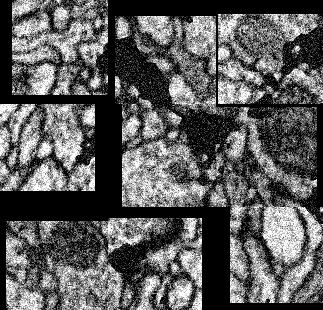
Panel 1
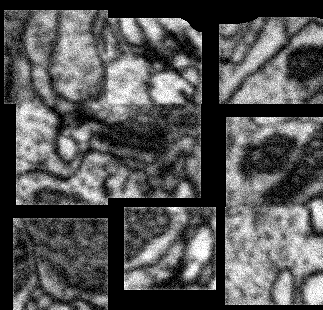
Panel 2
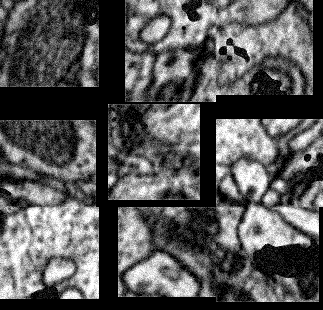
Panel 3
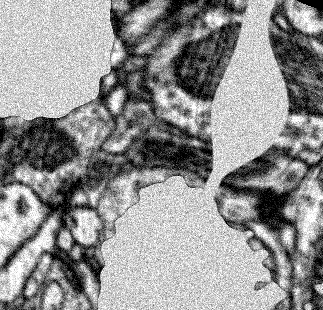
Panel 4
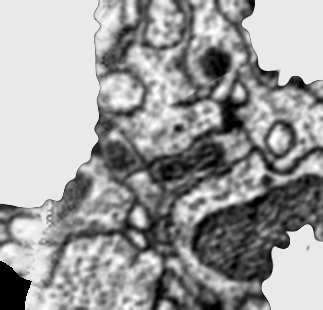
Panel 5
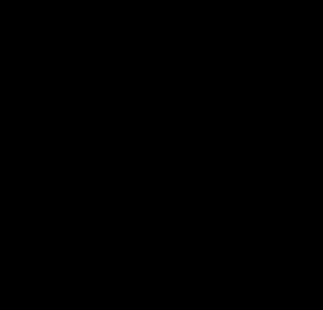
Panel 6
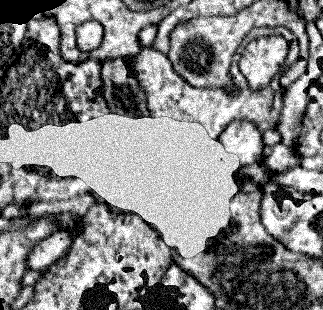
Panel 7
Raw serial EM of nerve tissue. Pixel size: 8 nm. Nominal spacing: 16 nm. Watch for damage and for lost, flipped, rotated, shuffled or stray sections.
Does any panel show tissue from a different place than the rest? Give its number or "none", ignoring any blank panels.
1

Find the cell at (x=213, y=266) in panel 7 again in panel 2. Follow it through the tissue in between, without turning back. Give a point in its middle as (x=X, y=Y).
(x=277, y=158)

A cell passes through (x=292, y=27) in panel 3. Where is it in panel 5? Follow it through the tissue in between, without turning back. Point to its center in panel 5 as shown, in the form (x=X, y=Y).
(x=215, y=54)

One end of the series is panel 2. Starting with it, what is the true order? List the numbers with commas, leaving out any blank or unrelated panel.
2, 3, 4, 5, 7

